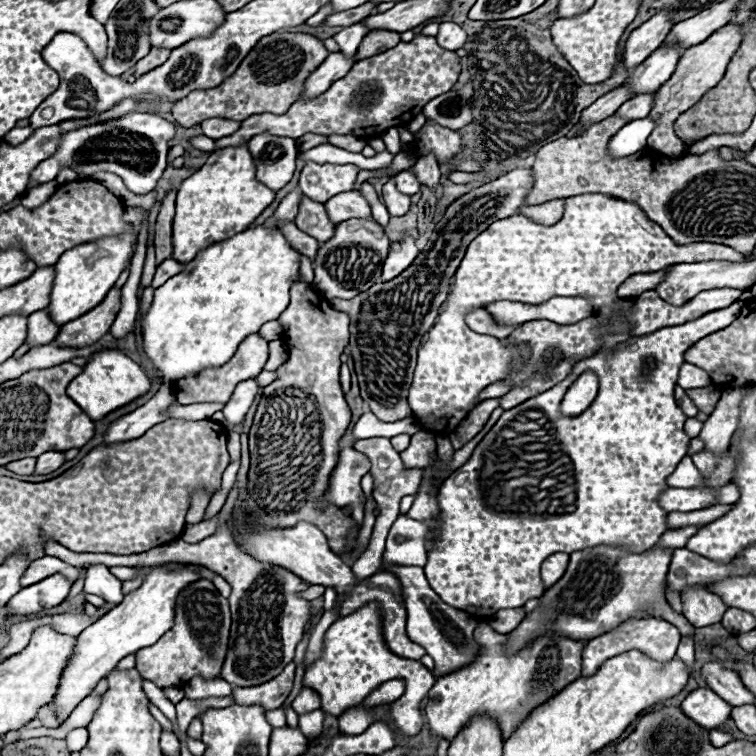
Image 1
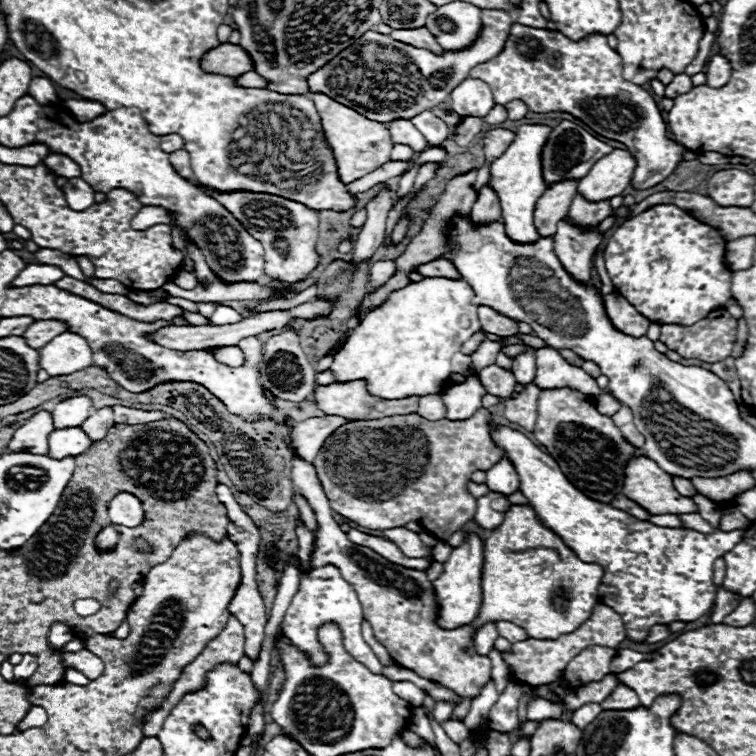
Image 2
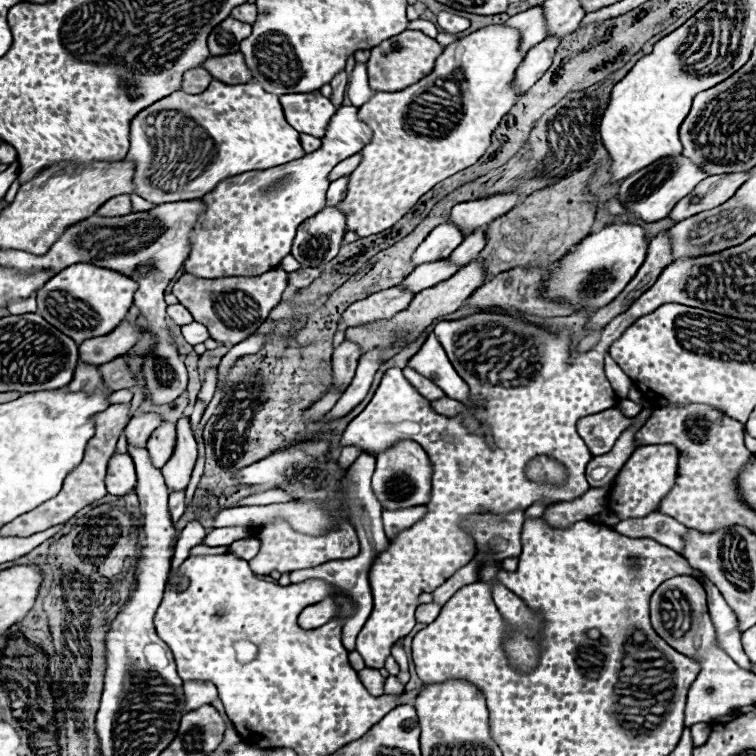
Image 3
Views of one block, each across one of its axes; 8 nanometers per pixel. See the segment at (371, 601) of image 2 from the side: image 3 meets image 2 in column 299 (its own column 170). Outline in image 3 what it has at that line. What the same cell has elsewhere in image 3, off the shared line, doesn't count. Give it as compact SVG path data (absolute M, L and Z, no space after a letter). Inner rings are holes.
M186 412L180 420L176 420L176 446L174 446L172 458L162 468L166 486L170 488L170 492L186 488L186 484L190 482L190 474L194 468L196 456L198 456L198 446L192 436L190 416Z

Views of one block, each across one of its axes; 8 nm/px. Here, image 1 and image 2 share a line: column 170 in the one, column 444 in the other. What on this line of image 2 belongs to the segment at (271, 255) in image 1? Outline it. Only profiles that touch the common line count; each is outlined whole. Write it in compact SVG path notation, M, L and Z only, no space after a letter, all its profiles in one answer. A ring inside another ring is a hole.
M422 278L418 282L410 282L408 286L390 292L390 296L382 302L380 308L372 310L350 334L344 348L338 352L332 362L332 372L336 382L348 380L366 380L368 392L378 398L398 400L406 396L428 396L440 394L448 384L450 376L450 358L460 346L476 332L482 330L478 320L478 298L466 280L450 280L450 278Z

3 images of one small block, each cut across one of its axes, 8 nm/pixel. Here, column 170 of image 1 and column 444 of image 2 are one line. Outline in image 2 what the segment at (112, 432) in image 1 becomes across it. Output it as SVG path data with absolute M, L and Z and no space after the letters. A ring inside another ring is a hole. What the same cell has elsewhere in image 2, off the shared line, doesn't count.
M468 376L464 384L450 384L440 394L446 406L448 420L466 420L482 406L482 396L486 394L478 376Z

